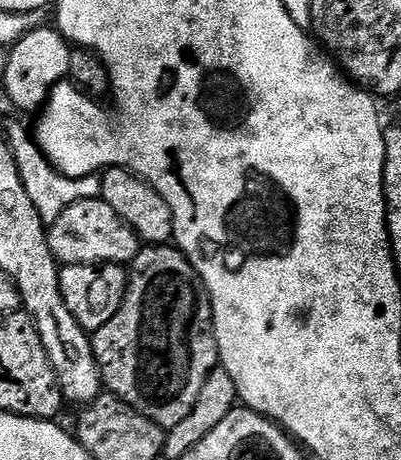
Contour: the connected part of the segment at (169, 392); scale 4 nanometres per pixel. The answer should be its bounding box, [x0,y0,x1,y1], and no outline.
[91,245,220,432]

